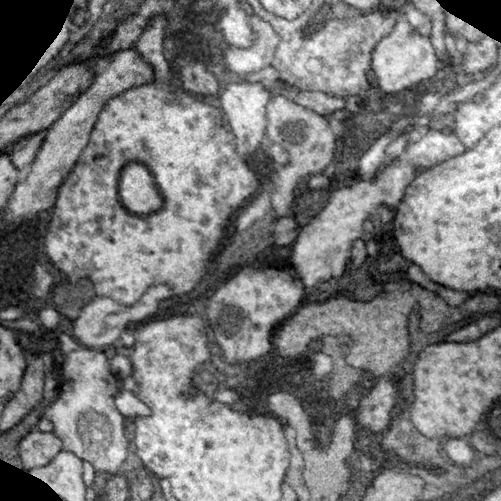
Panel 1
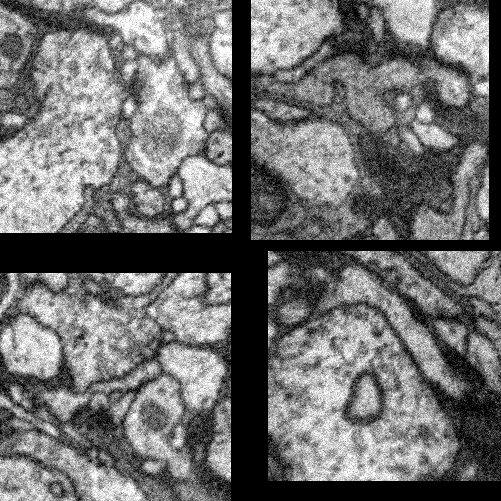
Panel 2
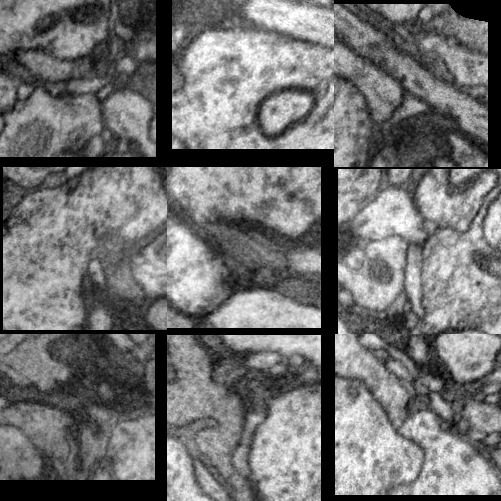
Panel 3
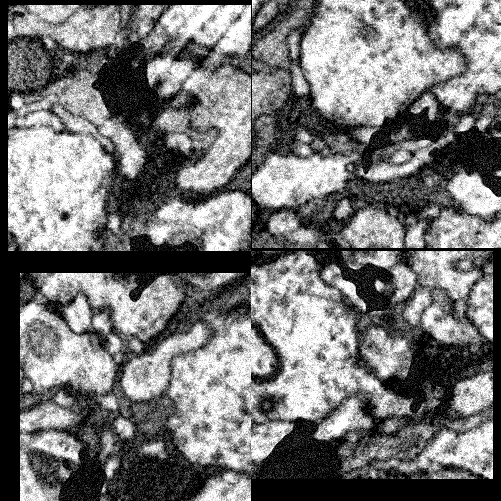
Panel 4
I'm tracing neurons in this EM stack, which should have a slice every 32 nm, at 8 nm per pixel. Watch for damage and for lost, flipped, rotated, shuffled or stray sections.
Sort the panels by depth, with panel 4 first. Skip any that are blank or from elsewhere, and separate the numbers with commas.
4, 1, 3, 2

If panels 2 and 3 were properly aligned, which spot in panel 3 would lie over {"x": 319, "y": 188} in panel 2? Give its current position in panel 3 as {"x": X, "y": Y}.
{"x": 127, "y": 461}

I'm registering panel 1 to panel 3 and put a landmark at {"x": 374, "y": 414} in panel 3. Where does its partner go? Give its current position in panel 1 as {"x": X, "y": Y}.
{"x": 442, "y": 170}

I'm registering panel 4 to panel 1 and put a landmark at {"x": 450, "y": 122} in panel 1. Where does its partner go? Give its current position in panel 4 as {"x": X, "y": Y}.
{"x": 451, "y": 116}

